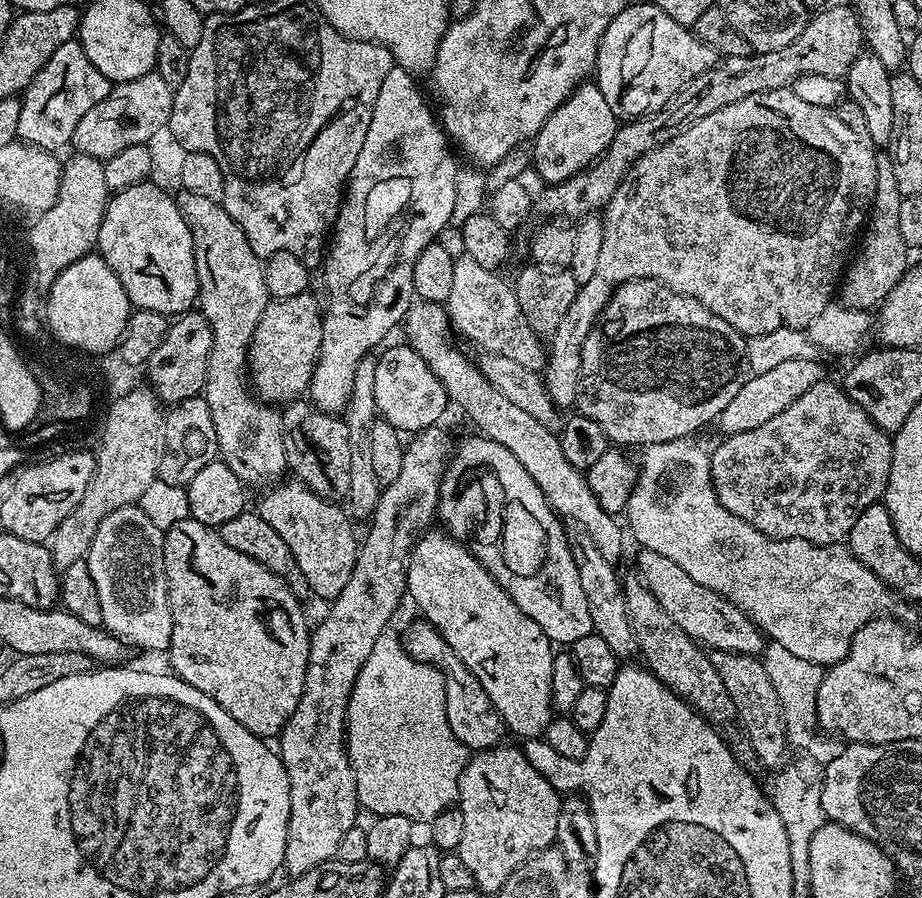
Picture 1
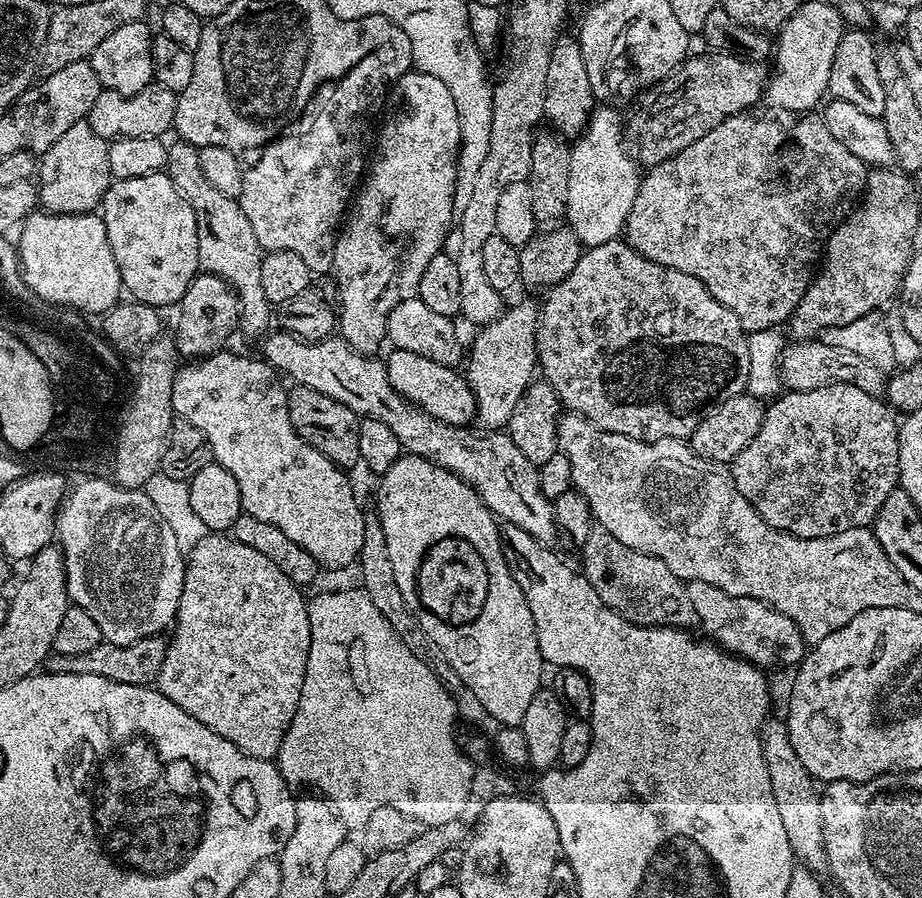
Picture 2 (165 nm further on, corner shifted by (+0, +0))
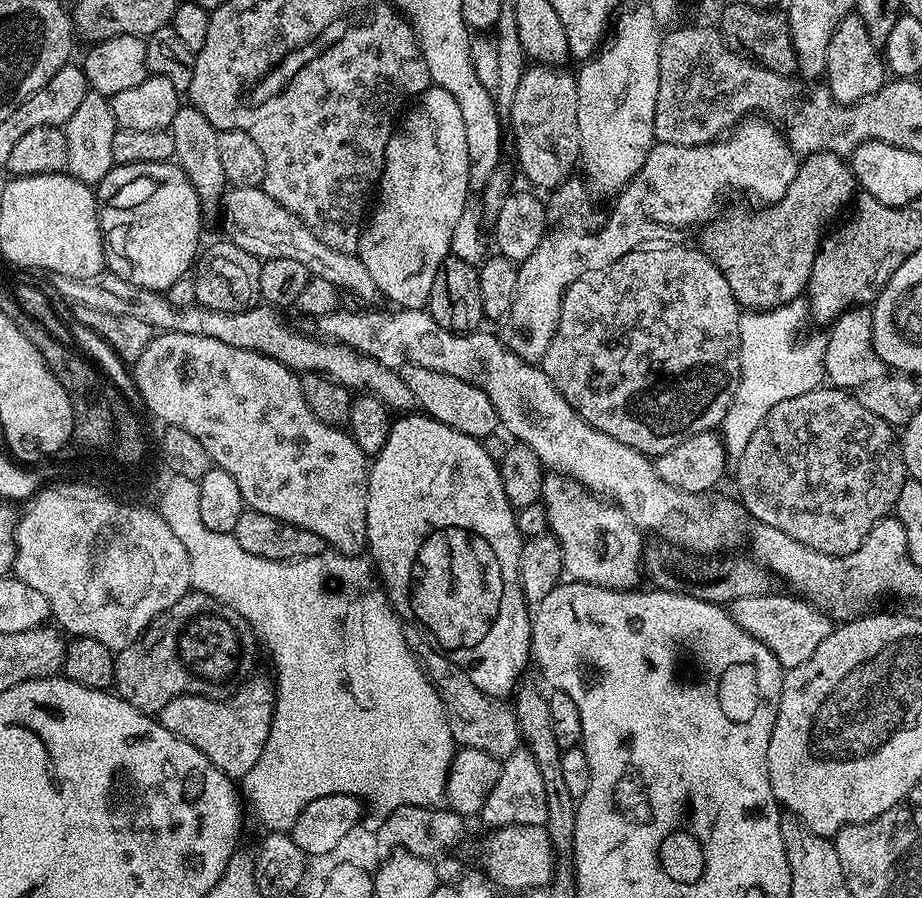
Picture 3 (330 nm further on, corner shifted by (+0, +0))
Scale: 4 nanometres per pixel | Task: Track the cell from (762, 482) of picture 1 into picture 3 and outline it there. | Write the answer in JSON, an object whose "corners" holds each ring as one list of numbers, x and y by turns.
{"corners":[[821,386,806,394,798,394,798,398,786,398,786,402,778,402,778,406,774,406,774,410,770,410,770,414,766,414,762,426,758,426,758,430,754,430,750,442,746,442,746,450,742,450,742,454,738,457,737,464,740,465,736,468,736,488,740,491,739,503,755,523,774,526,774,530,782,530,782,534,786,534,822,554,831,556,850,554,854,550,858,550,858,546,862,546,862,542,868,537,870,530,874,530,876,523,895,509,898,494,902,494,902,486,906,479,904,454,900,450,897,433,892,432,895,432,893,425,878,418,878,414,874,414,874,410,866,410,866,406,862,406,862,402,858,402,858,398,851,391,842,388]]}

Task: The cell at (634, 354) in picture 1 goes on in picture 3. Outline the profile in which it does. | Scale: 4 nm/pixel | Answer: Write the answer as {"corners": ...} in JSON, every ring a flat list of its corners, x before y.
{"corners":[[676,243,636,248,630,254,618,258,618,262,610,262,606,270,590,270,590,274,582,274,578,282,574,282,564,291,556,333,542,361,543,370,550,382,554,382,562,398,566,398,568,405,587,424,594,426,602,434,610,434,610,438,618,438,618,442,643,452,649,458,661,456,666,450,674,450,678,442,686,442,686,438,694,438,694,434,719,429,726,418,726,410,730,410,730,402,734,402,734,390,738,390,740,381,742,309,736,303,734,290,730,290,730,282,726,282,722,270,718,270,718,266,714,266,711,258,700,251,699,247,683,248]]}

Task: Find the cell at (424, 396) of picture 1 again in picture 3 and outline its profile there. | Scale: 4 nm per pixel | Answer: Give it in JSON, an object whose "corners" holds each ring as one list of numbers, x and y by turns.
{"corners":[[406,364,399,373,406,386,410,386,410,394,414,394,417,405,438,422,477,438,485,438,498,428,494,402,490,402,478,386,470,386,470,382,462,382,462,378,454,378,438,370,426,370,426,366]]}

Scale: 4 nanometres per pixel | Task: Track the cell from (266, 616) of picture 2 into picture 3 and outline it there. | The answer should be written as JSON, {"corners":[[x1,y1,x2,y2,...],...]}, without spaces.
{"corners":[[249,678,240,689,222,700,210,700,207,696,174,698,162,706,158,719,166,730,190,742,206,758,210,758,215,768,227,776,242,778,250,766,258,762,258,754,262,754,262,746,266,746,275,705,273,681]]}

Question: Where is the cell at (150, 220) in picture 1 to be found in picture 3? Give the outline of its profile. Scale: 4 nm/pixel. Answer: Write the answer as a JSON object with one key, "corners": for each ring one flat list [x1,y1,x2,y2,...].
{"corners":[[138,162,117,164,95,189,100,209,100,230,104,234,104,258,107,271,134,282,134,286,167,293,178,278,189,275,198,259,200,244,200,199,186,174,175,162]]}

